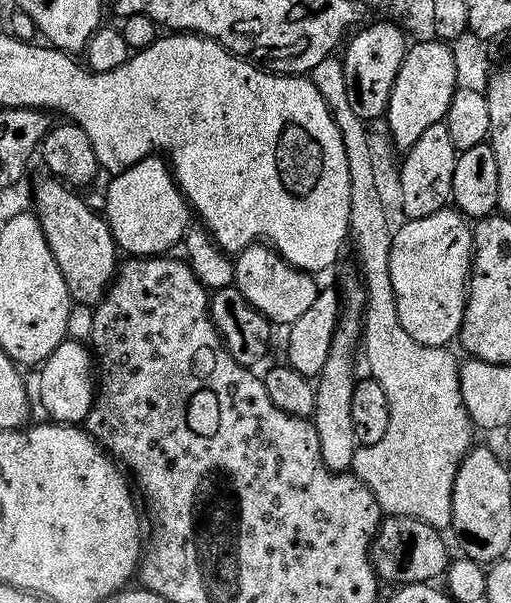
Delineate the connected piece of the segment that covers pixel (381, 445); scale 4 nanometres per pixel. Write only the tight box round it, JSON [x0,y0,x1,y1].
[311,55,477,533]

